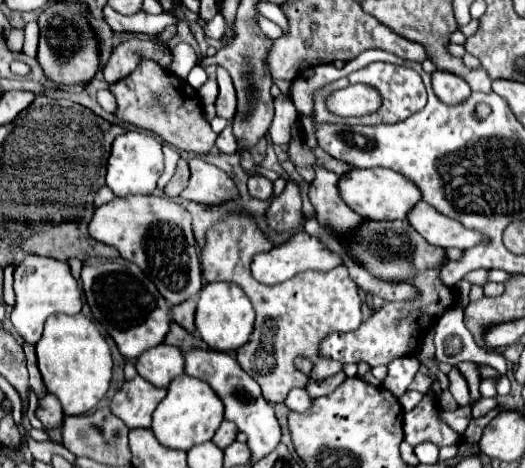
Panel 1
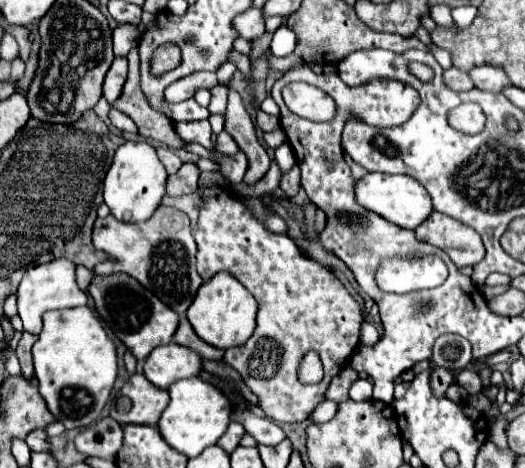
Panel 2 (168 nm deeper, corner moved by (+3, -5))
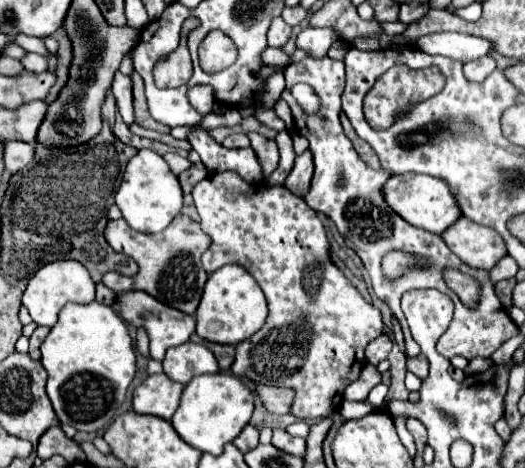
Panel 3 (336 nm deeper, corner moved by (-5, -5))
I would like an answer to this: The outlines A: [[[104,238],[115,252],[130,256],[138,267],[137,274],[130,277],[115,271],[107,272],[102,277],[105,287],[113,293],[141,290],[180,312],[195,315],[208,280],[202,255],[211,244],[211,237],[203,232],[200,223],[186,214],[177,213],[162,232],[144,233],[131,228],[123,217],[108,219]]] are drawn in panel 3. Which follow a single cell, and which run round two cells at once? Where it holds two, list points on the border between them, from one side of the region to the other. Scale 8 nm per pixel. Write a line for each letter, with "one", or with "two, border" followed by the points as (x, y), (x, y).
A: one

